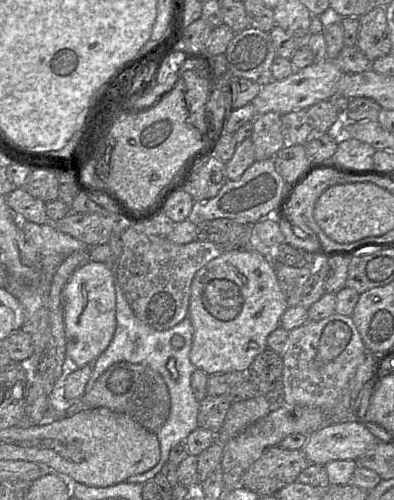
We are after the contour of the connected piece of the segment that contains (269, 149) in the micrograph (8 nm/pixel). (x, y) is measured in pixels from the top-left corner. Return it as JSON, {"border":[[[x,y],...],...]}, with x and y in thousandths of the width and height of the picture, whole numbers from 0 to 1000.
{"border":[[[703,224],[652,230],[642,240],[637,278],[650,322],[695,316],[723,292],[716,268],[716,230]]]}

